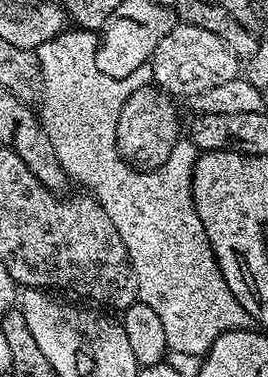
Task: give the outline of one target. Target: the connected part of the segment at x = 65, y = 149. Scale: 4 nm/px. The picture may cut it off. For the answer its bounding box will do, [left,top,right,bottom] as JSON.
[36,29,252,356]

